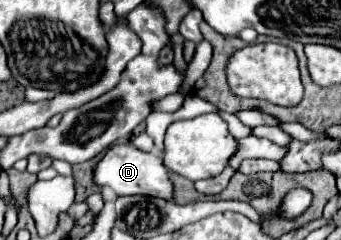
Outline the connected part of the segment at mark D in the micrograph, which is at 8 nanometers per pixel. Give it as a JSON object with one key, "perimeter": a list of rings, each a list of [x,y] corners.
{"perimeter":[[[113,144],[93,168],[93,182],[101,188],[107,186],[115,190],[119,196],[141,194],[141,196],[157,196],[165,200],[173,196],[173,184],[169,182],[169,176],[161,158],[149,152],[141,152],[133,144]]]}

